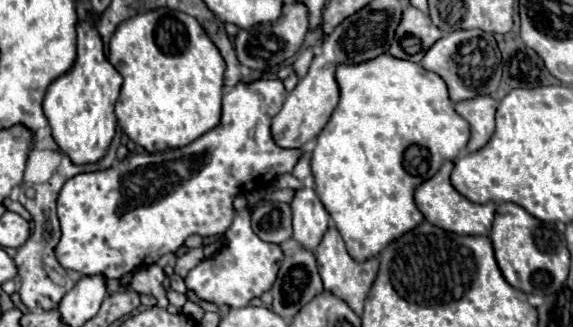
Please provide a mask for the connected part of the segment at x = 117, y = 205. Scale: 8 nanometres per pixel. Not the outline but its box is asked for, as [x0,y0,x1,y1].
[56,81,300,277]

